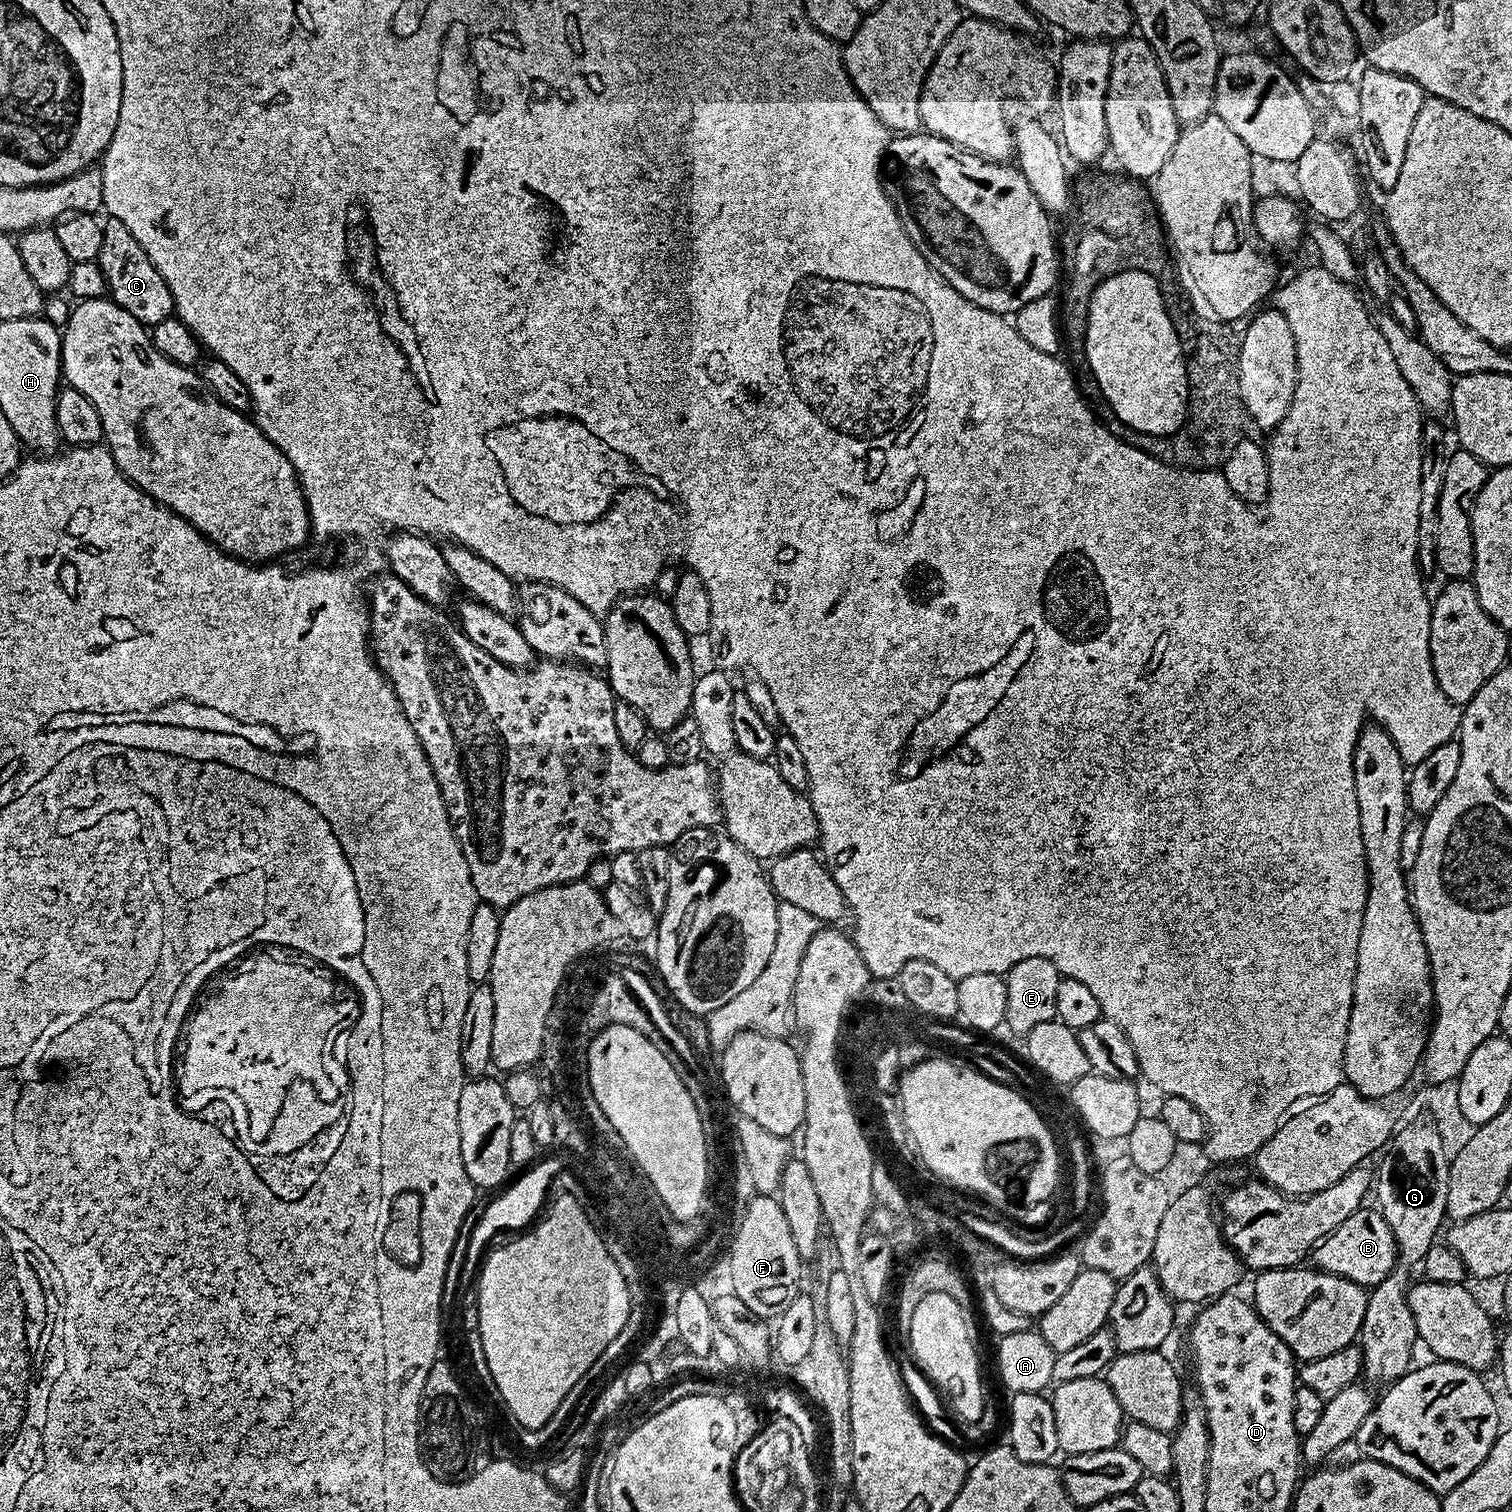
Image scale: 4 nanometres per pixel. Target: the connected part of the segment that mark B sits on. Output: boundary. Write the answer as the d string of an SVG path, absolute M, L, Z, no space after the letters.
M1361 1206L1338 1230L1324 1237L1310 1253L1310 1260L1321 1272L1341 1276L1361 1286L1375 1286L1390 1274L1396 1264L1396 1243L1386 1218L1375 1207Z

